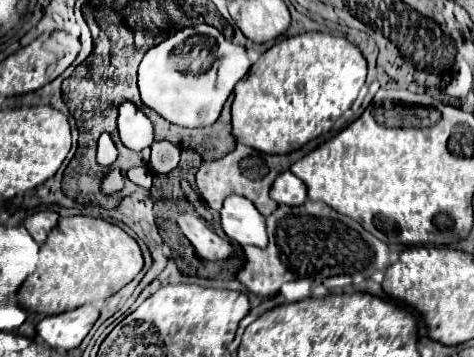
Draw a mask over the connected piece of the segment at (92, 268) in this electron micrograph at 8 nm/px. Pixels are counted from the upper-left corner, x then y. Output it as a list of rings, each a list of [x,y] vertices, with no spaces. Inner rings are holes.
[[[64,217],[60,219],[58,227],[48,235],[46,243],[40,247],[40,261],[36,267],[36,273],[32,273],[24,285],[18,291],[18,303],[26,311],[46,313],[46,315],[58,315],[62,311],[78,309],[82,305],[98,307],[116,291],[120,291],[124,285],[128,285],[144,267],[144,255],[136,239],[132,239],[122,227],[98,219],[98,217]]]

